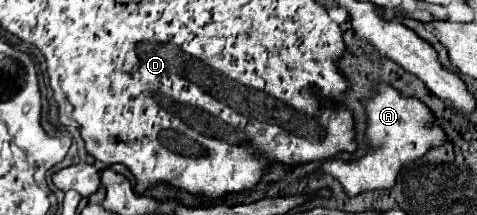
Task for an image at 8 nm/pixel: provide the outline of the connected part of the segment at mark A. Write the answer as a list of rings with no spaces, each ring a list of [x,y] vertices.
[[[378,89],[380,93],[366,101],[368,109],[368,141],[372,151],[362,157],[360,161],[344,163],[342,159],[332,159],[322,165],[324,173],[334,175],[338,181],[342,181],[348,195],[358,195],[372,189],[388,189],[396,181],[396,173],[400,171],[400,165],[408,161],[420,159],[432,145],[440,145],[444,141],[444,133],[440,133],[438,125],[432,123],[432,113],[428,113],[426,105],[412,99],[412,97],[400,97],[394,89]]]

